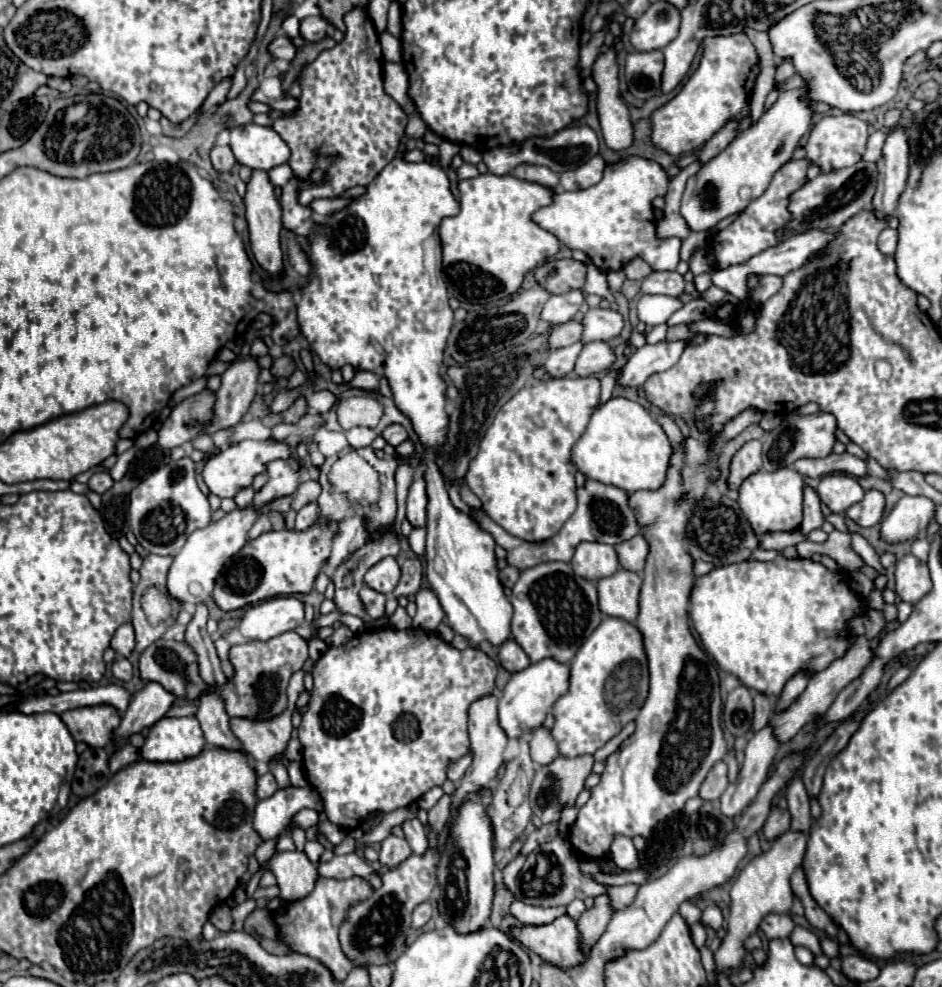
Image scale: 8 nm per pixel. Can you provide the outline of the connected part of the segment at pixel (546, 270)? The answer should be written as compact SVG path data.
M548 260L534 270L534 276L542 288L552 294L566 294L578 290L586 282L586 266L578 260Z

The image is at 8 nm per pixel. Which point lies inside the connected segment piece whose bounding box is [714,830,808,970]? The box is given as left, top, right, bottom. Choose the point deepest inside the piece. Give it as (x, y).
(763, 887)

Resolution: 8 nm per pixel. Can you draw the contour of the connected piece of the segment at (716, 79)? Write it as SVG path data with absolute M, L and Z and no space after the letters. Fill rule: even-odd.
M740 32L740 34L730 34L730 36L712 36L704 38L702 42L702 60L696 72L688 78L688 82L682 86L682 90L660 110L654 110L652 114L652 142L660 150L666 150L672 156L682 156L690 154L696 148L702 148L728 120L744 120L750 116L750 96L754 88L754 80L760 74L760 56L756 46L750 42L750 38Z

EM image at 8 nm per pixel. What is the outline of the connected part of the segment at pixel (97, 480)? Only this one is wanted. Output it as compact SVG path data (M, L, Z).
M98 472L98 474L94 474L94 476L88 480L88 488L90 488L92 492L96 492L96 494L104 494L112 484L114 484L114 480L112 480L110 474L106 474L106 472Z

